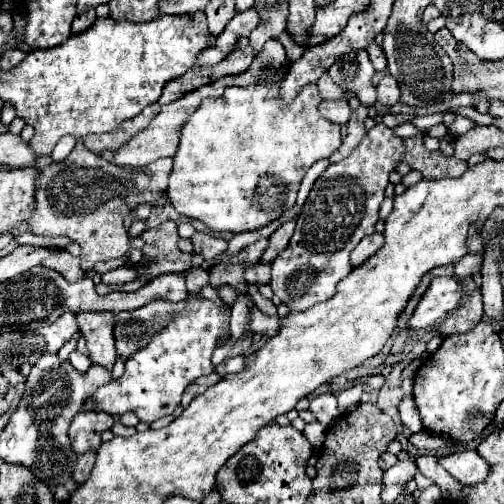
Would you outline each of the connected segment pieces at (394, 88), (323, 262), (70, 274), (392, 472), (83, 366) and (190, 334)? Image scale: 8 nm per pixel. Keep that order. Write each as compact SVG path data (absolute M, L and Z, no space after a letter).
M386 74L376 86L376 100L382 102L384 106L394 106L400 100L400 88L390 74Z
M376 124L348 158L330 164L314 182L290 244L272 262L270 288L282 304L290 310L308 310L336 294L336 284L352 272L350 252L364 236L374 234L388 174L396 168L402 154L402 138L394 136L384 124Z
M58 246L50 248L50 256L42 262L42 266L60 272L68 282L76 282L84 276L84 272L80 270L80 258L72 256L68 250Z
M406 458L406 460L398 460L390 470L384 472L384 484L390 486L390 484L406 484L408 480L414 478L414 474L418 472L416 468L416 462Z
M74 350L74 352L70 354L70 364L72 364L78 372L86 372L92 362L90 362L88 356L84 356L84 354L80 354L78 350Z
M188 292L184 304L186 308L182 312L172 316L172 320L168 320L168 324L158 330L142 350L124 362L124 374L118 380L110 380L92 394L96 412L112 416L134 412L140 422L150 424L174 412L190 382L214 372L210 358L218 340L230 330L230 308L192 292Z

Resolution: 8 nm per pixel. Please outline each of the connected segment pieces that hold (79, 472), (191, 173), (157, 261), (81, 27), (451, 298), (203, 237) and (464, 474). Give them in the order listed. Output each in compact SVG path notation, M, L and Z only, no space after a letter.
M88 450L88 452L84 452L84 454L78 454L78 460L76 460L76 466L74 466L72 478L74 478L78 484L82 484L82 482L88 478L94 462L96 462L96 450Z
M288 64L280 66L280 74L278 74L278 80L270 80L270 82L260 82L260 84L252 84L252 86L246 86L246 88L236 88L236 86L228 86L228 90L220 96L220 98L206 98L200 108L192 114L192 118L182 126L180 130L180 142L178 142L178 150L174 154L174 168L172 168L172 174L170 174L170 182L168 182L168 188L164 190L164 194L170 198L172 206L176 208L178 214L184 214L188 218L196 218L200 222L204 222L208 228L214 228L214 230L222 230L222 232L246 232L246 230L256 230L256 228L262 228L266 226L268 222L276 220L282 216L282 212L290 210L294 204L296 204L296 194L298 194L298 186L306 174L306 170L320 158L328 158L342 142L340 138L340 126L334 124L334 122L328 122L326 118L320 116L318 112L318 106L322 102L320 94L318 94L318 86L316 84L308 84L304 86L304 90L294 98L294 102L290 104L282 104L280 102L280 84L284 80L288 72Z
M164 222L158 228L142 232L144 256L138 262L144 278L156 278L160 274L184 272L192 266L192 254L184 254L176 248L178 232L174 222Z
M86 10L84 14L78 14L78 16L74 18L74 22L72 22L72 34L84 32L86 28L90 28L90 26L94 24L94 20L96 20L94 10Z
M434 278L420 298L414 314L408 320L408 328L430 328L442 320L450 310L454 310L462 300L462 290L458 280L452 278Z
M196 232L192 236L192 244L194 244L194 252L200 254L204 260L214 260L218 256L222 256L228 248L228 242L204 232Z
M462 450L444 456L440 458L440 464L450 476L454 476L464 486L474 486L478 482L484 482L484 478L490 474L488 462L474 450Z

